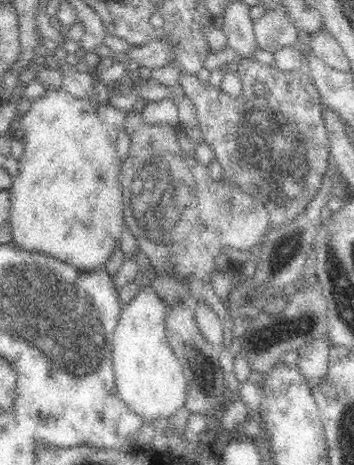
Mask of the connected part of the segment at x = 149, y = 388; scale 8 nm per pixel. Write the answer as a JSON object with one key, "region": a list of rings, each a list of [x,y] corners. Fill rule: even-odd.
{"region":[[[142,286],[128,305],[121,307],[118,325],[115,329],[112,347],[112,365],[114,369],[115,387],[122,402],[126,403],[128,410],[140,418],[140,422],[153,427],[160,420],[172,419],[186,406],[187,382],[177,357],[174,356],[165,336],[164,303],[149,287]]]}

